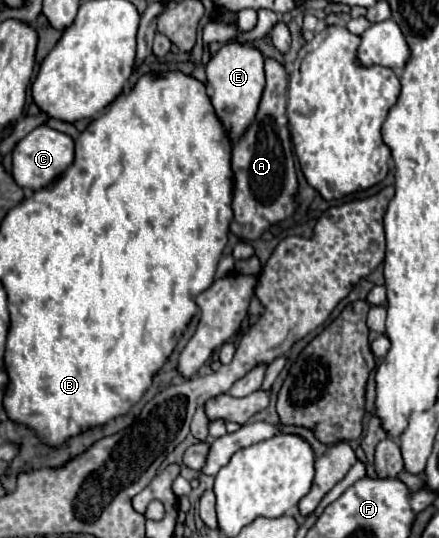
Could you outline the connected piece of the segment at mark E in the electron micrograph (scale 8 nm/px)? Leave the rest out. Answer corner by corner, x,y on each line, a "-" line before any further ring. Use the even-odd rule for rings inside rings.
229,42
229,44
221,46
221,50
217,52
217,56
213,60
209,60
209,64
205,66
205,74
207,74
207,86
213,90
211,104
215,108
217,118
227,128
229,140
241,138
255,120
261,92
265,88
261,52
249,44

